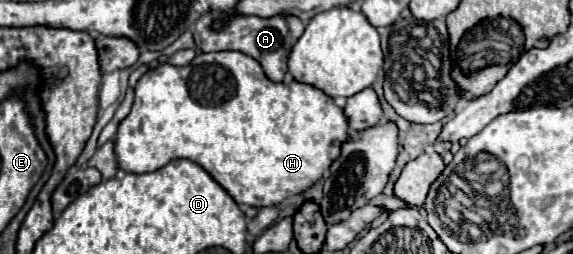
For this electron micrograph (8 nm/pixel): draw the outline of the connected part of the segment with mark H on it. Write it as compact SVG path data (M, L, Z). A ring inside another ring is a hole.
M221 51L221 53L201 53L197 55L191 65L187 67L173 67L173 65L159 65L157 69L147 71L137 87L135 87L135 103L131 113L127 115L127 119L119 125L117 131L117 141L115 141L115 155L117 155L117 163L123 171L127 173L151 173L157 171L161 167L165 167L171 159L191 159L197 165L201 165L239 205L249 205L249 207L275 207L279 203L283 203L289 197L301 195L303 191L307 191L309 187L313 187L325 171L329 171L331 163L339 159L341 155L341 145L347 141L347 125L349 119L345 115L345 111L341 107L335 105L335 101L325 95L321 89L297 83L297 81L289 81L289 83L273 83L265 77L265 73L261 71L261 65L249 57L243 55L239 51Z

